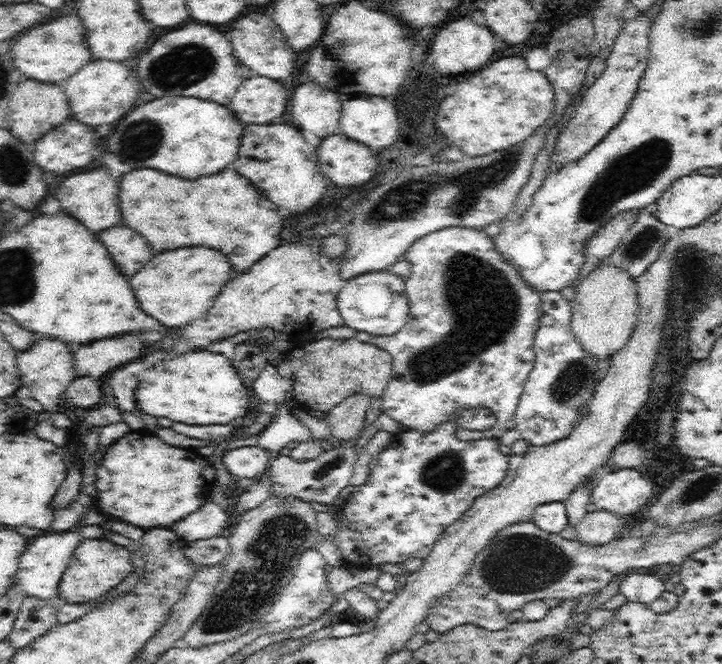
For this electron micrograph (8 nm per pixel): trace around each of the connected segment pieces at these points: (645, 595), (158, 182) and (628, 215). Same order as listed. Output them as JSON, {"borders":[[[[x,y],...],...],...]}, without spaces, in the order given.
{"borders":[[[[652,573],[624,575],[621,579],[619,594],[627,601],[650,604],[664,592],[664,582]]],[[[138,168],[128,172],[122,178],[122,220],[132,226],[134,230],[140,230],[154,248],[168,250],[176,246],[194,246],[194,244],[208,244],[212,248],[222,250],[232,258],[232,264],[238,270],[246,270],[252,266],[252,262],[260,260],[272,246],[278,246],[280,242],[280,228],[282,218],[278,216],[278,206],[260,190],[254,186],[254,182],[246,176],[242,176],[234,168],[224,168],[216,174],[200,176],[200,178],[180,178],[176,174],[168,174],[154,168]]],[[[628,209],[618,214],[588,242],[587,256],[596,256],[600,260],[608,258],[624,235],[639,222],[641,211],[641,209]]]]}

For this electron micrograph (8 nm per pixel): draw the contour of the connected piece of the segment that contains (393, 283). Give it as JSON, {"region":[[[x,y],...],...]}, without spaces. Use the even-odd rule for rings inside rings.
{"region":[[[387,269],[370,271],[347,278],[344,286],[341,286],[338,291],[335,303],[342,324],[348,325],[356,331],[368,332],[378,338],[396,334],[408,314],[405,279]]]}

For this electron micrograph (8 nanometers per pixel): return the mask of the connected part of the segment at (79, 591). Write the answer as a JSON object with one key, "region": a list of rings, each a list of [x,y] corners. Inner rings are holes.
{"region":[[[104,538],[86,539],[76,549],[75,556],[60,578],[60,584],[56,588],[58,591],[57,602],[59,604],[83,604],[96,600],[116,588],[118,584],[124,583],[124,580],[132,575],[135,569],[131,554],[125,548]]]}

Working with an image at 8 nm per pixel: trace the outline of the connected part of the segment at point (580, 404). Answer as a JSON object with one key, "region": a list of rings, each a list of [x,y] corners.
{"region":[[[546,291],[539,294],[539,315],[537,323],[533,326],[531,344],[532,370],[523,382],[515,410],[515,429],[520,432],[522,439],[536,446],[551,445],[570,437],[574,428],[583,421],[580,412],[590,404],[590,400],[595,396],[596,386],[599,384],[599,358],[590,353],[574,335],[571,329],[571,316],[570,303],[560,295],[559,291]]]}

